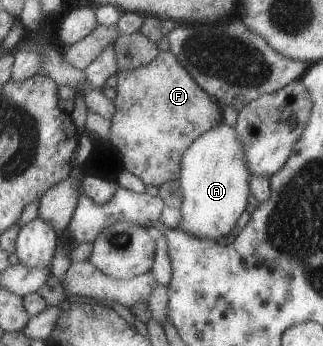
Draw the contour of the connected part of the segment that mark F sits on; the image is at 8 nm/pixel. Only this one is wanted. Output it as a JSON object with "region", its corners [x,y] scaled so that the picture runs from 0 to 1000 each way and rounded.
{"region":[[[526,145],[492,147],[452,191],[362,202],[356,217],[359,277],[350,289],[353,329],[337,347],[337,410],[365,434],[384,491],[424,509],[452,538],[489,540],[514,520],[554,520],[557,460],[570,434],[604,399],[690,355],[687,309],[601,237]]]}

